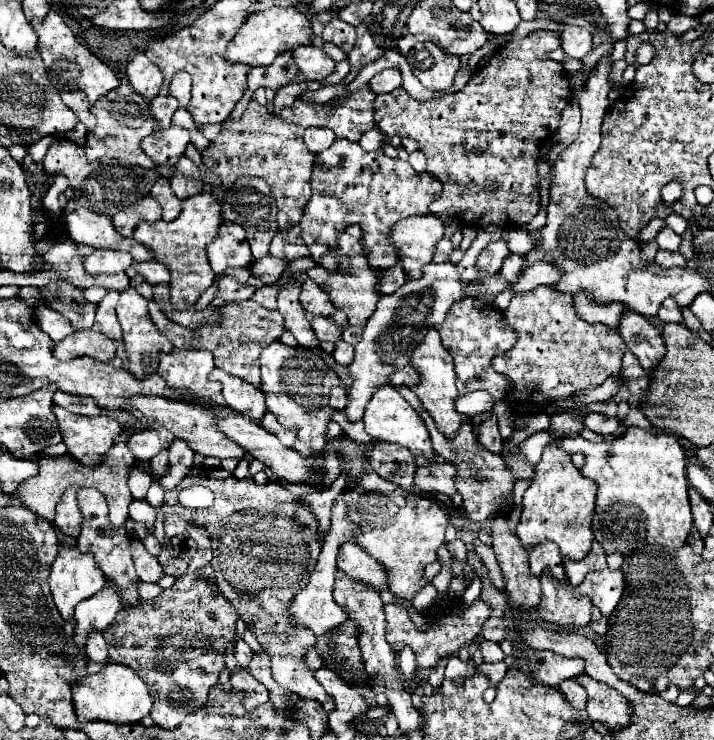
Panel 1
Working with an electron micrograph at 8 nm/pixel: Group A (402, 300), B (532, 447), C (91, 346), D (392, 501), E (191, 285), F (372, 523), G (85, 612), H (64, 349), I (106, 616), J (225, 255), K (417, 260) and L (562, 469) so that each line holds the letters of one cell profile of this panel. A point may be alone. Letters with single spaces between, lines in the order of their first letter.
A
B
C H
D F
E
G I
J
K
L

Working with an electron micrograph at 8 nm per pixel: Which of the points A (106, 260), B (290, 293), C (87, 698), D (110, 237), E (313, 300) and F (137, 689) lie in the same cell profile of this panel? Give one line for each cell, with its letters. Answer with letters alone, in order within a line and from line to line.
A
B
C F
D
E

